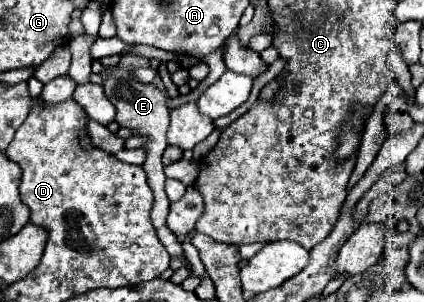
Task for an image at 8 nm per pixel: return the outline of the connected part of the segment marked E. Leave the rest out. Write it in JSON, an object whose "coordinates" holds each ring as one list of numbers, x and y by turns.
{"coordinates":[[116,65,112,67,112,71,104,77,102,81,102,87,104,87,104,93,106,97,110,99,110,103,116,107,116,123,120,127,126,127,130,129,134,135,142,135,142,137,148,137,146,145,144,145,144,151,146,151,146,161,142,165,142,169,146,171,146,177,148,177,148,185,150,189,154,191,154,205,152,205,152,225,156,229,156,235,158,239,162,241,162,245,166,247,166,251,170,255,176,255,176,257,184,257,184,251,182,251,182,245,176,241,174,233,168,229,166,225,166,215,168,215,168,207,170,207,170,201,166,199,166,191,164,191,164,165,162,165,162,151,168,147,166,143,166,127,168,127,168,107,166,107,166,93,156,89,154,85,146,85,146,83,140,83,132,77,134,69,132,67,122,67,122,65]]}

